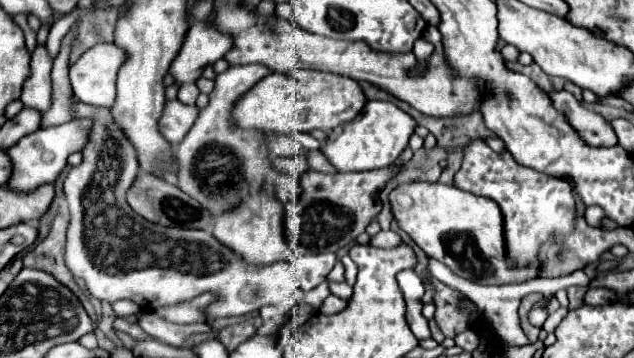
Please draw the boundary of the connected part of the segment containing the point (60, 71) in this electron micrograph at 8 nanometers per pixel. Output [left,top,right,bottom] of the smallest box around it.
[41,23,77,127]

